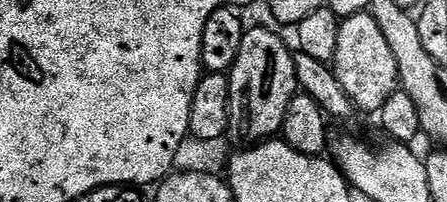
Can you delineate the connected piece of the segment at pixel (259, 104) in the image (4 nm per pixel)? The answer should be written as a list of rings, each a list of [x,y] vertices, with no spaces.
[[[255,26],[244,33],[241,40],[241,52],[237,52],[237,60],[229,71],[229,100],[231,101],[230,137],[235,137],[239,144],[258,144],[274,139],[282,131],[287,109],[295,99],[299,90],[299,81],[295,71],[295,54],[283,43],[279,34],[266,30],[263,26]]]

